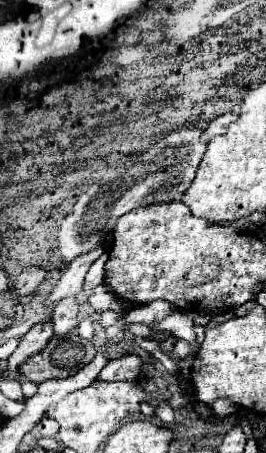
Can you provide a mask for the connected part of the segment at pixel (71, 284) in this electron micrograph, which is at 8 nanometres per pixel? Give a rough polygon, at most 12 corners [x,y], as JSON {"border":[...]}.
{"border":[[105,246],[79,254],[69,262],[47,304],[57,304],[83,290],[89,266]]}

